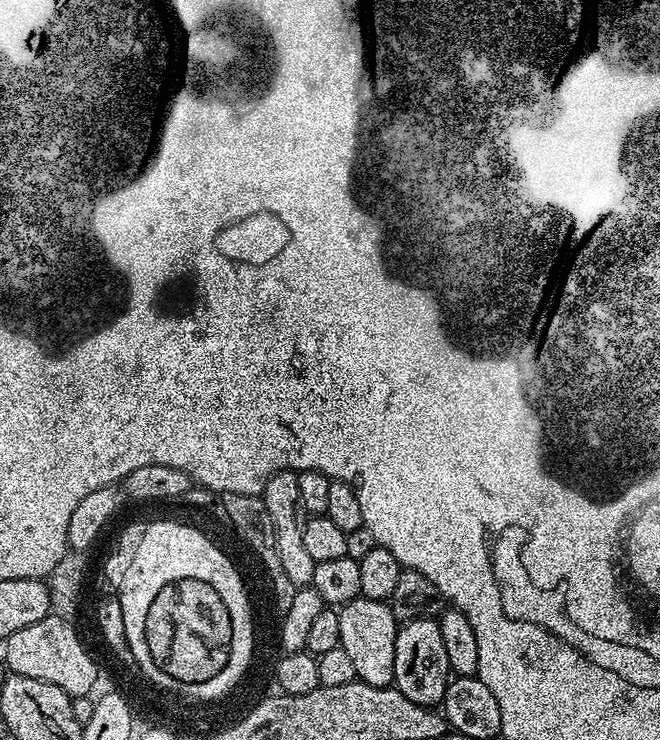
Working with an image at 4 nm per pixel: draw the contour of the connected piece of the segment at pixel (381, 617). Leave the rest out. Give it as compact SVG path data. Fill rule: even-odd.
M361 596L339 609L340 614L340 646L346 655L354 661L356 680L362 684L393 687L394 678L394 642L398 621L392 613L391 603L382 600L371 600Z

